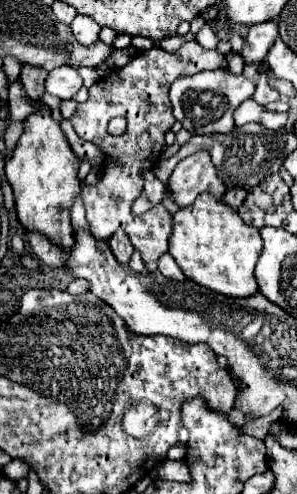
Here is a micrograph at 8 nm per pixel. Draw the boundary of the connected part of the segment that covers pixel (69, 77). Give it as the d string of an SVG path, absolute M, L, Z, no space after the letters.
M60 66L48 74L48 80L46 80L48 94L54 94L62 100L70 100L80 88L82 88L82 78L74 68Z

